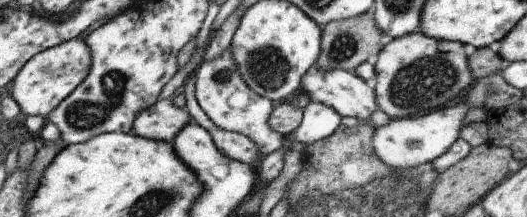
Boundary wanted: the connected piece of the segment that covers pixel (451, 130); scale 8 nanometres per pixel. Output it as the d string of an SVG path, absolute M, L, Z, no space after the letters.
M461 102L461 105L454 103L421 116L395 119L380 126L376 129L374 141L377 156L386 165L400 172L415 170L435 161L437 157L445 155L451 145L460 139L463 119L468 109L470 108L464 102Z

